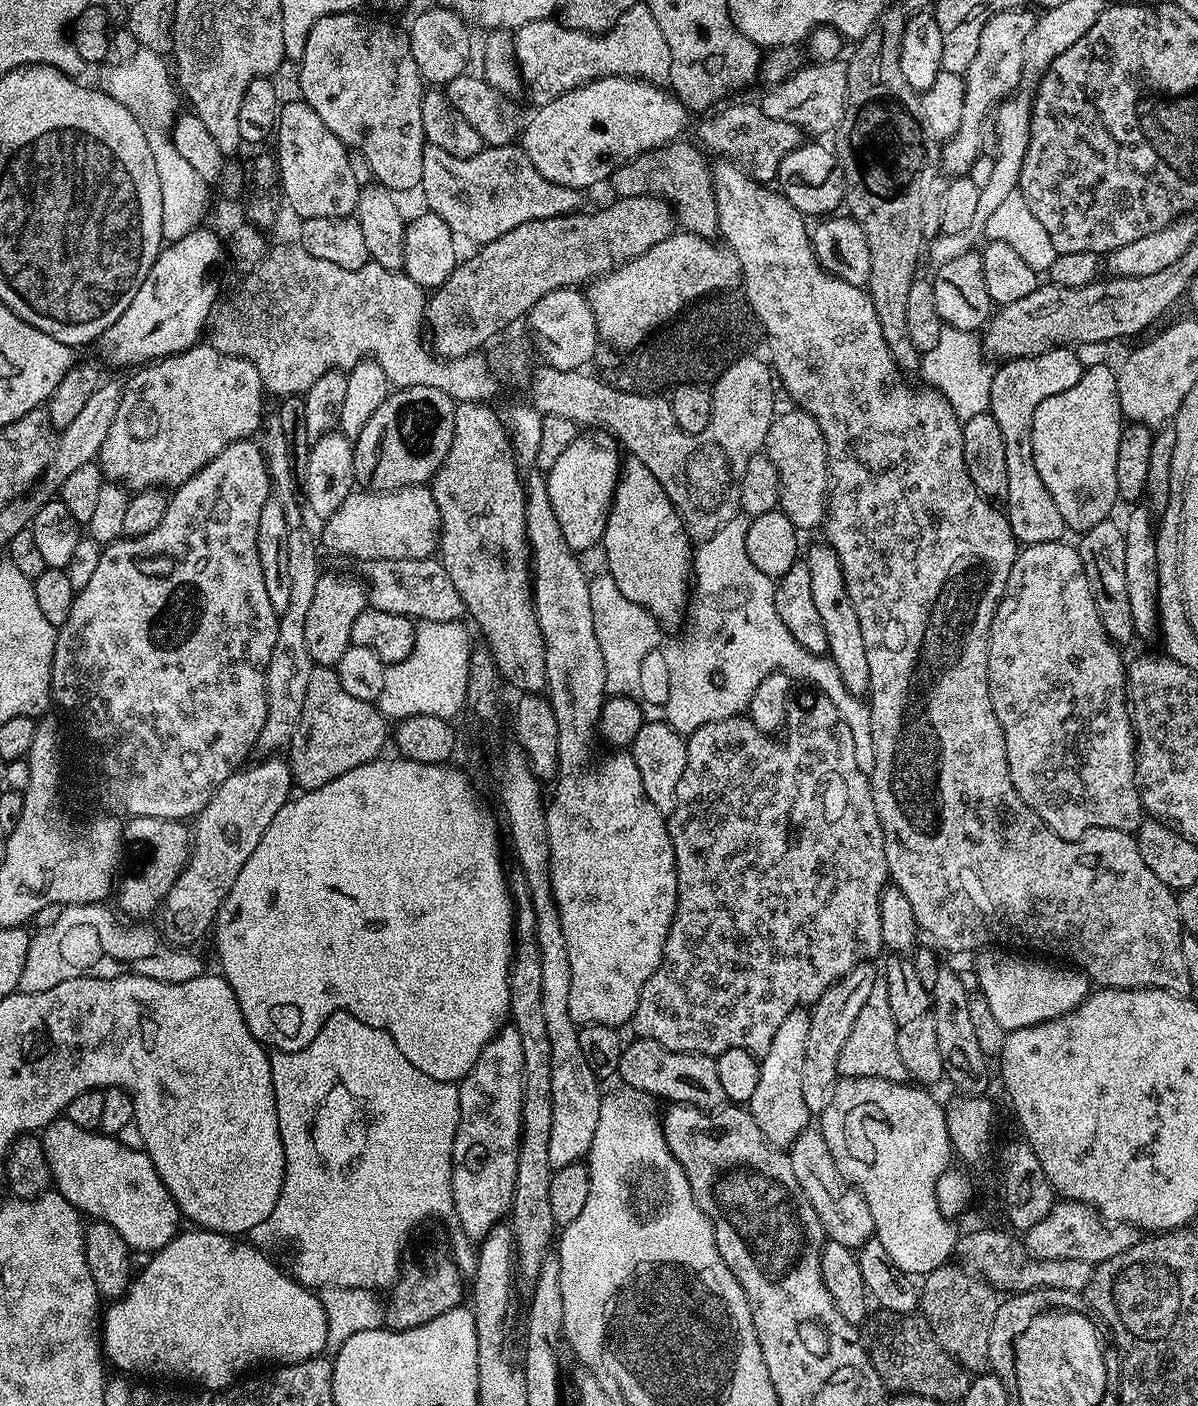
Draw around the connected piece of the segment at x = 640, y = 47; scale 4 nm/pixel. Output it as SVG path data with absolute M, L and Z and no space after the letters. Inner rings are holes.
M644 2L630 6L609 32L583 32L551 18L528 22L515 29L512 45L523 87L532 95L536 106L604 76L635 76L638 80L663 85L670 74L666 34L662 34Z

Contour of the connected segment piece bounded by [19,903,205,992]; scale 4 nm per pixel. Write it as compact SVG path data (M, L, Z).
M98 903L70 904L61 907L55 913L57 921L53 926L33 931L26 950L26 966L22 966L19 991L50 990L50 986L58 986L58 982L83 976L114 978L125 975L126 970L131 975L154 978L158 982L190 982L190 978L199 976L205 971L204 964L195 956L195 951L177 948L165 942L158 935L157 929L155 932L152 928L132 928L127 932L126 929L120 928L119 922L116 921L117 913L111 907L110 909L104 907L108 906Z

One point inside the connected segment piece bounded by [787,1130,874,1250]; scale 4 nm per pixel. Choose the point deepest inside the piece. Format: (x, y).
(845, 1217)

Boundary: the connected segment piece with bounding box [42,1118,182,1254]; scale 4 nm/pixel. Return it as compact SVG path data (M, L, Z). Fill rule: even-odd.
M57 1118L43 1129L42 1143L46 1150L46 1162L50 1162L55 1191L64 1196L66 1202L73 1204L85 1217L101 1220L114 1226L114 1230L118 1230L118 1234L122 1234L122 1238L132 1252L155 1254L158 1249L168 1245L181 1231L180 1208L174 1202L170 1190L166 1190L166 1186L147 1152L130 1150L117 1140L117 1137L105 1136L99 1130L94 1132L82 1130L82 1126L74 1126L74 1122L70 1122L66 1118Z

